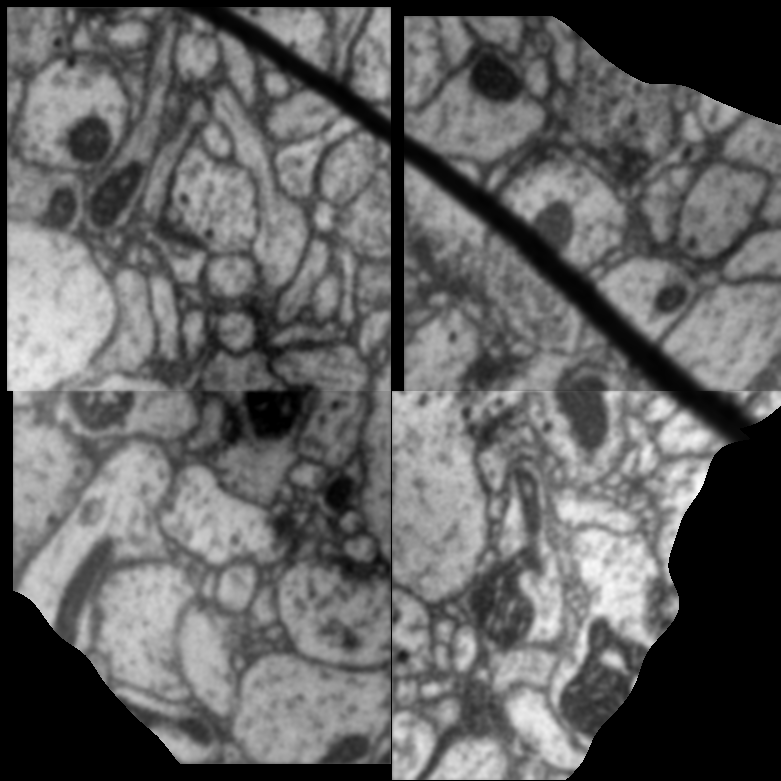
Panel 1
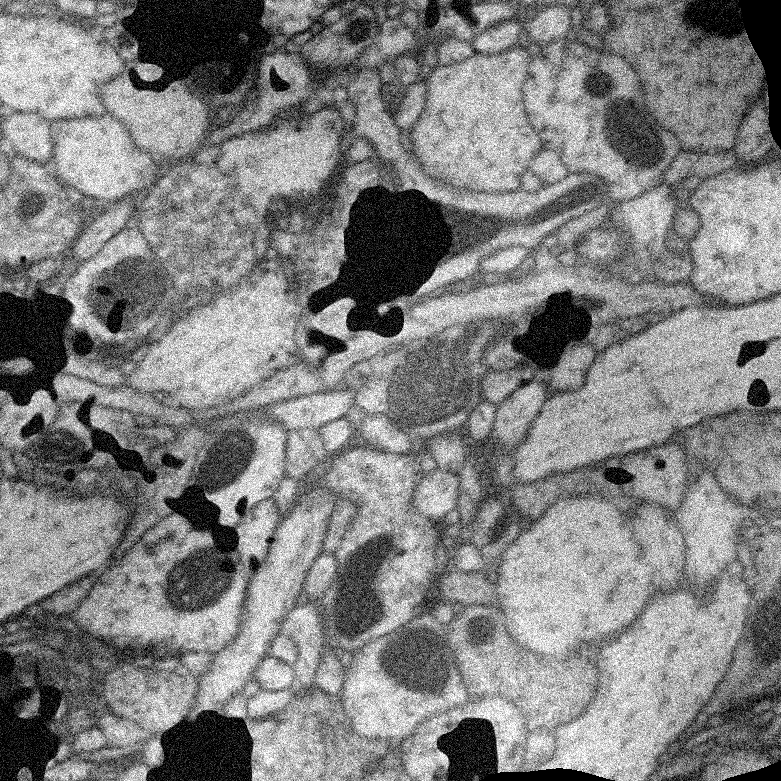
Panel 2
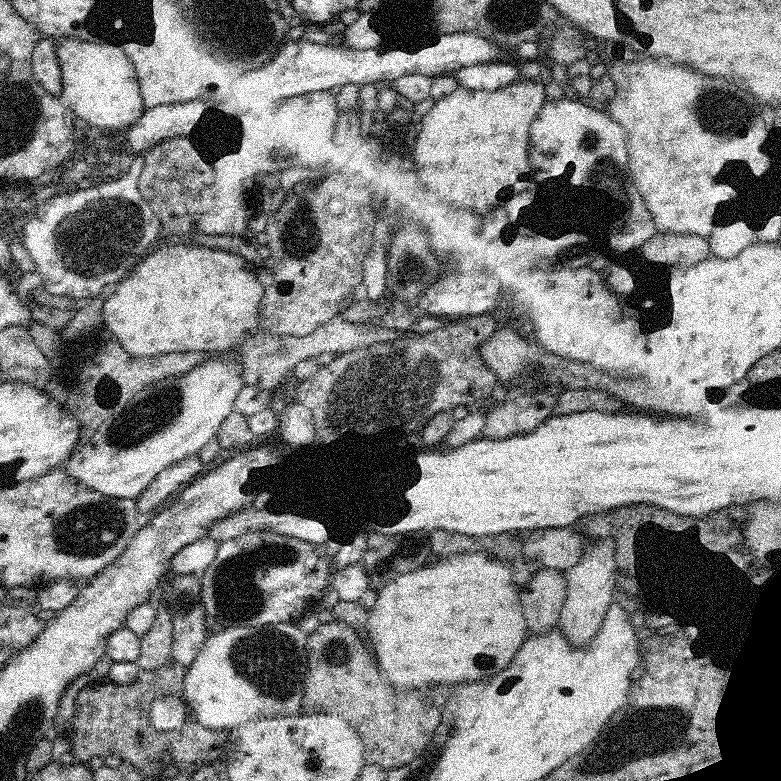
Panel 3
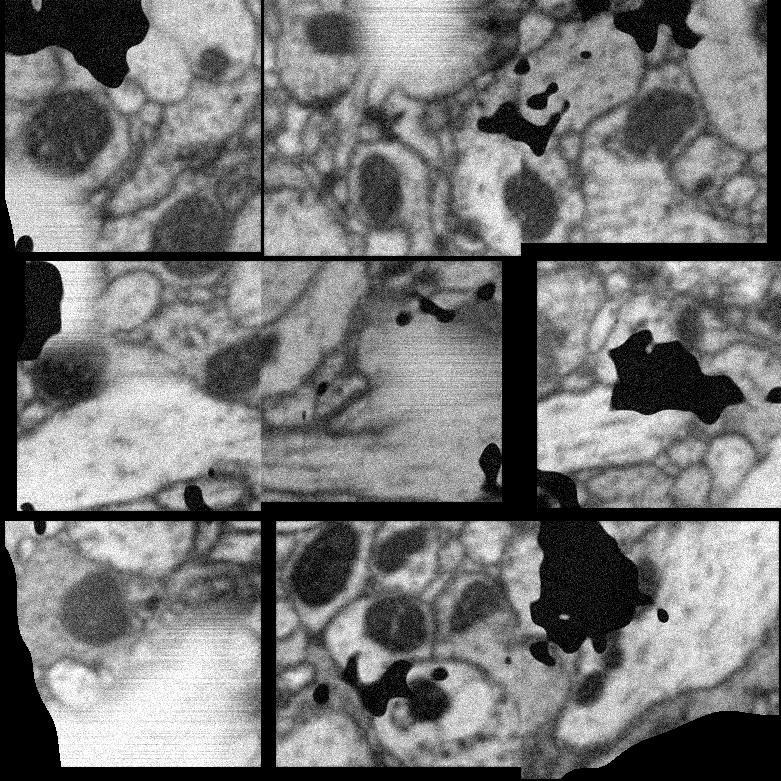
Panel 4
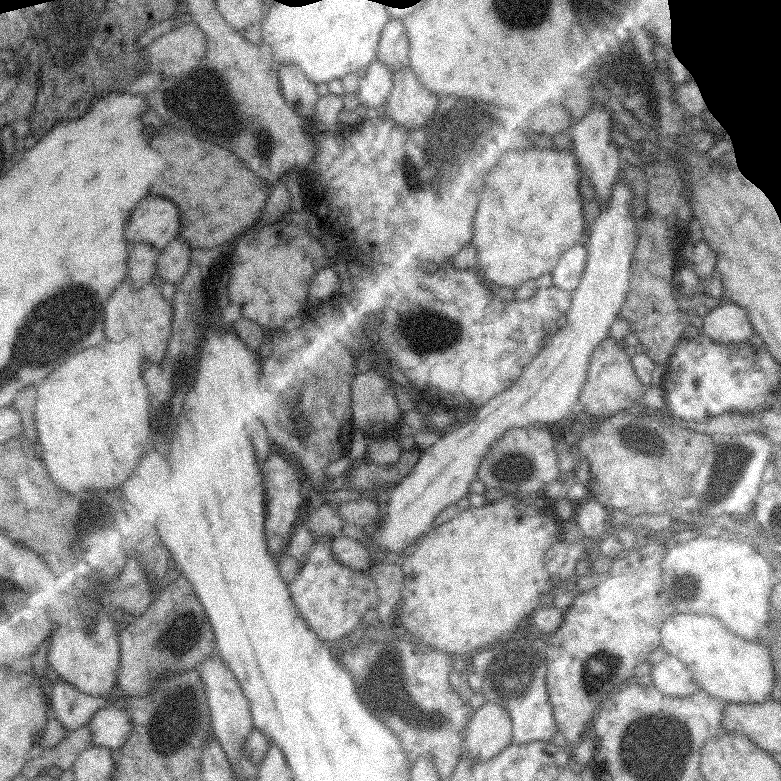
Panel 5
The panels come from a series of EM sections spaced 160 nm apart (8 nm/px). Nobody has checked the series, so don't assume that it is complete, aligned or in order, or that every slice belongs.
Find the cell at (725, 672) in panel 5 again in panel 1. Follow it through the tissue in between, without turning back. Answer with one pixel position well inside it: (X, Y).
(636, 301)

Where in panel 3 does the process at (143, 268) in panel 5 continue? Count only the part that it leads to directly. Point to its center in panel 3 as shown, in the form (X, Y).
(543, 600)

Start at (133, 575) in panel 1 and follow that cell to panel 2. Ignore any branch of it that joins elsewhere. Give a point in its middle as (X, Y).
(757, 232)

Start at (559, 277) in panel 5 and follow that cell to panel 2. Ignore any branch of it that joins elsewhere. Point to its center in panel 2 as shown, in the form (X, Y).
(495, 40)

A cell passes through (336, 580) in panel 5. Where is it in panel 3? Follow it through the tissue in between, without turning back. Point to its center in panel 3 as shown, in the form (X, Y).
(169, 480)

